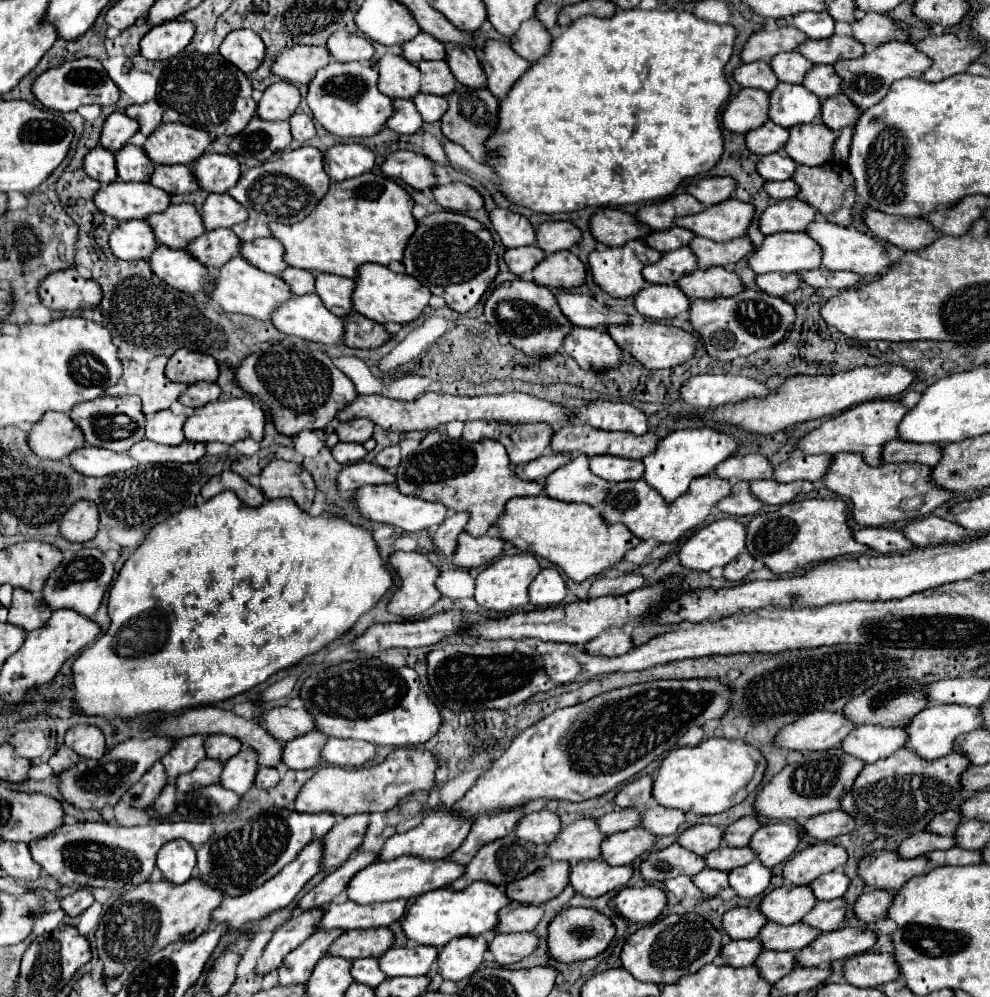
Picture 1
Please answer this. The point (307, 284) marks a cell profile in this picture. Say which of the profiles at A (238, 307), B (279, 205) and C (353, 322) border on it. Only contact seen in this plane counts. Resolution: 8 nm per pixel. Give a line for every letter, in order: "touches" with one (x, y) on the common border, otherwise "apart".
A: touches (284, 282)
B: apart
C: apart

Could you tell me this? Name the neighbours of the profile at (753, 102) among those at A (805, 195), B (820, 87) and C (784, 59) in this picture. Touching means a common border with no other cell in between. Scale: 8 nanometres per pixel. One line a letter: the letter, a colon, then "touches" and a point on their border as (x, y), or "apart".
A: apart
B: apart
C: apart

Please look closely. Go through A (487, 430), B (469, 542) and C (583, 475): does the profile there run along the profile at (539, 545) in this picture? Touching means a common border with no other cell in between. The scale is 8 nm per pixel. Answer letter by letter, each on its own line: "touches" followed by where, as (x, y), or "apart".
A: apart
B: touches (501, 537)
C: touches (570, 501)

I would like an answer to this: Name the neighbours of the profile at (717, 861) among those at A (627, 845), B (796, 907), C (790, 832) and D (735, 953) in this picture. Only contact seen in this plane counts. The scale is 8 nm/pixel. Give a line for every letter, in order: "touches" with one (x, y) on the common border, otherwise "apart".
A: apart
B: apart
C: touches (752, 851)
D: apart

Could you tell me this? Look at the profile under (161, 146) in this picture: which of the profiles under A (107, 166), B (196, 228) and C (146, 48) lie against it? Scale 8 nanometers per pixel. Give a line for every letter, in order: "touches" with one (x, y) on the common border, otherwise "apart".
A: apart
B: apart
C: apart

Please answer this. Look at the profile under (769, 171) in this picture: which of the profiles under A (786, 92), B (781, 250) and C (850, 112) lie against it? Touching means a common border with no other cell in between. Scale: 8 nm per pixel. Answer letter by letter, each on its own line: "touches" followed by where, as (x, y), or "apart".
A: apart
B: apart
C: apart

